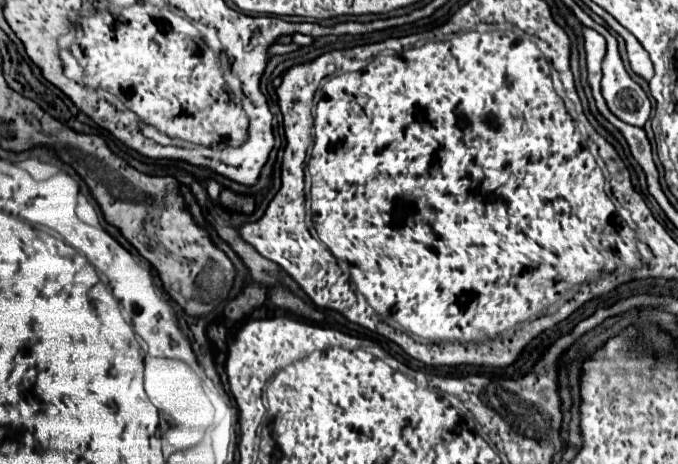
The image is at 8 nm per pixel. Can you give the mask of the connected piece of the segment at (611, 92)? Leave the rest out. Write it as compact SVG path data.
M580 8L580 20L582 20L584 26L598 30L598 32L606 38L606 42L608 42L606 62L602 64L602 72L604 72L604 78L602 78L602 94L604 94L604 98L606 98L606 102L608 102L608 108L610 108L620 120L624 120L624 122L628 122L628 124L632 124L632 126L644 126L646 120L648 120L648 116L650 116L650 100L648 100L646 92L642 90L642 86L636 84L636 82L630 78L630 74L626 72L626 68L624 68L624 64L622 64L622 58L620 58L620 54L618 54L618 42L616 42L616 38L614 38L604 26L596 24L582 8Z

